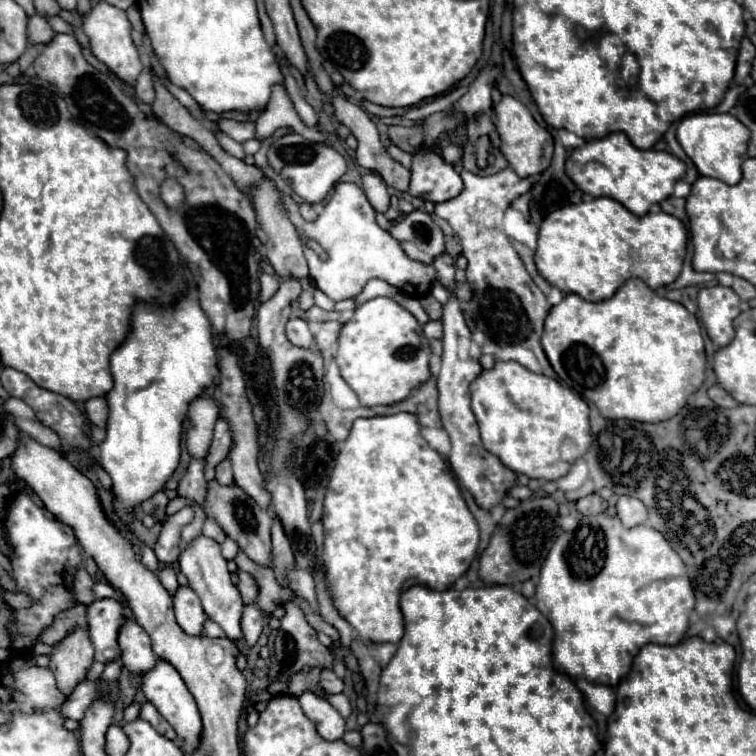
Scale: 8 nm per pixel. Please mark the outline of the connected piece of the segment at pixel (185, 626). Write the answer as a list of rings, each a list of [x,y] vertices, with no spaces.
[[[180,586],[176,594],[172,596],[174,600],[174,614],[176,622],[182,626],[182,630],[190,636],[200,636],[202,634],[202,624],[206,620],[206,614],[202,610],[202,604],[194,590],[190,586]]]

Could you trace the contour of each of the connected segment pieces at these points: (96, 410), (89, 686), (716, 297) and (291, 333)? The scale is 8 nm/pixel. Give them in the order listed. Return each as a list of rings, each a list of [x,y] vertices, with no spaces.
[[[92,398],[86,402],[86,416],[92,424],[106,428],[106,418],[108,418],[108,406],[104,398]]]
[[[84,680],[80,682],[70,696],[66,696],[66,702],[58,708],[58,712],[64,716],[64,718],[74,718],[74,720],[82,720],[84,718],[84,712],[86,708],[92,704],[92,700],[96,698],[98,694],[98,686],[100,686],[102,680]]]
[[[712,286],[698,294],[698,321],[706,328],[716,348],[728,346],[734,338],[734,318],[740,314],[740,298],[732,288]]]
[[[290,318],[288,320],[286,336],[294,346],[300,346],[300,348],[312,348],[314,346],[314,336],[308,328],[308,322],[304,322],[302,318]]]

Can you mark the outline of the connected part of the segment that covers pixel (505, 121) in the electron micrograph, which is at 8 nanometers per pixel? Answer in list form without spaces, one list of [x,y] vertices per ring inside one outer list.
[[[502,96],[502,100],[494,106],[494,116],[496,116],[496,130],[500,134],[500,150],[510,162],[512,170],[520,178],[528,178],[534,174],[544,172],[550,166],[552,152],[554,152],[554,140],[552,136],[532,118],[530,110],[518,102],[512,96]]]

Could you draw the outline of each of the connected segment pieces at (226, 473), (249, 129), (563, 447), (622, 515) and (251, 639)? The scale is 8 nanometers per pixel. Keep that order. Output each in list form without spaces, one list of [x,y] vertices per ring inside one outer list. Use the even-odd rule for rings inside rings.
[[[222,460],[218,466],[216,466],[216,480],[224,486],[230,486],[234,484],[234,476],[232,476],[232,466],[230,466],[230,460]]]
[[[220,118],[214,122],[216,128],[224,134],[228,134],[230,138],[234,138],[236,142],[246,142],[250,138],[254,138],[254,124],[252,122],[236,122],[236,120],[228,120],[228,118]]]
[[[496,360],[494,368],[482,370],[470,384],[470,396],[482,444],[516,474],[558,480],[590,448],[588,404],[568,386],[534,374],[518,362]]]
[[[620,496],[616,508],[618,508],[618,518],[622,520],[622,524],[624,524],[626,528],[644,524],[644,522],[648,520],[648,510],[646,510],[646,506],[644,506],[638,498]]]
[[[256,604],[244,606],[244,610],[242,610],[242,632],[244,632],[242,642],[244,642],[244,646],[250,648],[256,644],[256,640],[262,632],[262,620],[264,620],[264,616]]]

